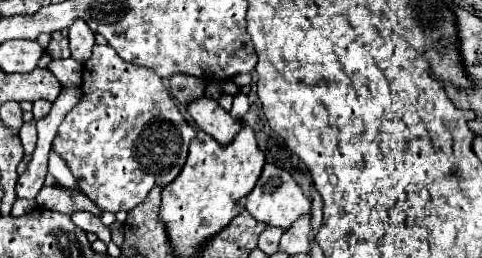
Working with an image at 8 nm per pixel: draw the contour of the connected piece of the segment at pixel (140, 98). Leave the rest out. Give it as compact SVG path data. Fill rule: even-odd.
M108 43L96 45L92 57L84 63L80 89L82 99L64 117L52 147L68 163L80 191L102 211L130 211L144 201L144 197L154 185L164 187L178 177L184 167L188 145L194 139L196 129L184 121L162 77L154 75L154 71L146 67L122 61Z

